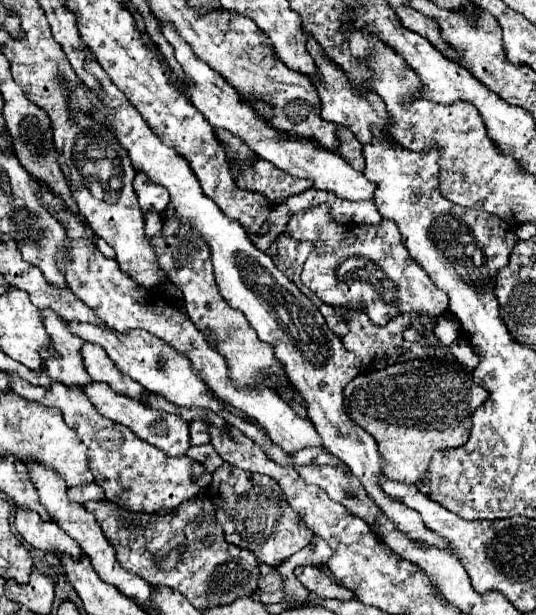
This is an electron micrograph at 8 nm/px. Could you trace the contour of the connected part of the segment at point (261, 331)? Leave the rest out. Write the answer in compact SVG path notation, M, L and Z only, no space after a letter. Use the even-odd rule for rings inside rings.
M91 51L87 55L85 69L101 81L105 99L99 99L85 85L71 85L69 83L67 87L69 87L71 107L75 111L95 115L101 121L109 123L109 127L113 129L113 133L117 135L121 145L129 151L133 167L137 171L147 173L147 177L153 183L163 185L171 195L171 205L175 207L177 215L183 221L189 221L191 227L209 243L211 259L213 259L213 267L215 267L215 281L217 281L217 287L219 287L223 299L231 307L243 311L249 325L255 329L257 337L275 349L275 357L283 363L285 375L297 387L297 391L305 397L307 417L313 421L317 433L323 437L325 449L329 453L333 453L335 457L339 457L353 471L353 475L359 477L367 495L377 503L377 507L403 533L407 533L411 539L417 539L425 545L435 545L439 549L451 551L445 539L441 539L439 535L435 535L433 531L429 531L423 525L419 513L415 513L415 511L407 509L405 505L401 505L399 501L387 497L387 493L383 493L383 489L377 483L377 477L383 475L383 459L377 451L377 443L365 429L355 425L345 415L345 409L343 409L343 389L351 379L355 379L359 375L359 359L353 353L347 353L347 349L343 349L341 337L331 333L331 329L327 327L323 315L313 305L313 301L307 295L303 295L273 265L271 257L267 257L263 251L259 251L251 243L251 239L247 237L241 223L225 217L221 213L221 209L209 197L203 195L201 185L199 185L193 169L189 167L189 163L181 155L177 155L171 147L167 147L165 143L161 143L155 137L155 133L149 129L149 125L143 121L143 117L139 117L139 111L127 101L127 97L123 97L123 93L119 89L115 89L111 77L107 77L107 73L103 73L101 65L95 61Z

